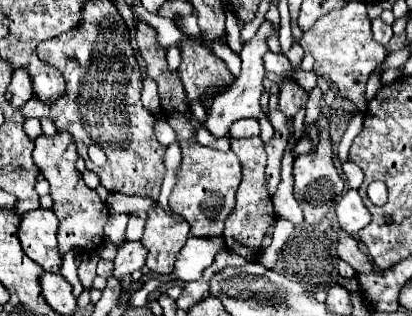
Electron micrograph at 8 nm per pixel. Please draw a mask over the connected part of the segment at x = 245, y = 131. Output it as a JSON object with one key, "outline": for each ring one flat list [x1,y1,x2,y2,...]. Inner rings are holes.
{"outline":[[240,119,234,125,230,125,228,137,256,137,260,135,260,123,258,119]]}

